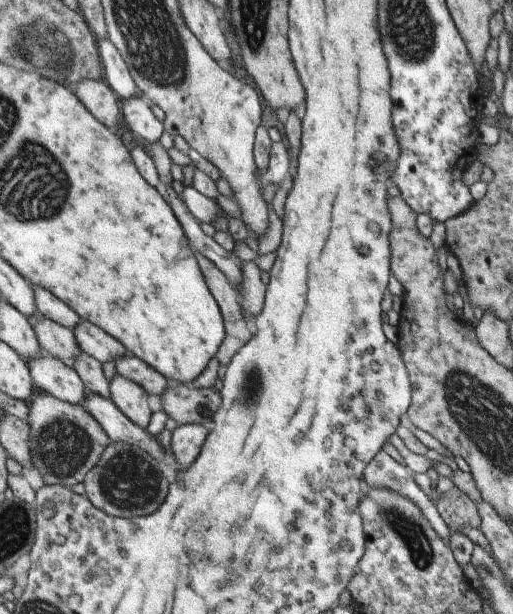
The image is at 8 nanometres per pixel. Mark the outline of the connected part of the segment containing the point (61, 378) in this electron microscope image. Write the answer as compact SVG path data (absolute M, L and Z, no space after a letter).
M48 353L25 361L36 390L52 395L60 401L76 405L83 401L85 389L74 368Z

